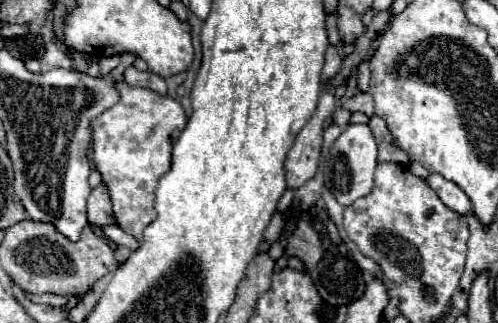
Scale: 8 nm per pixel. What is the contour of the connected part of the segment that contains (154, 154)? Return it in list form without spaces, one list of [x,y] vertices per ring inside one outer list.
[[[124,80],[116,82],[116,92],[120,94],[120,100],[102,112],[96,120],[92,120],[92,162],[102,174],[102,182],[108,188],[112,204],[116,204],[116,222],[118,226],[126,232],[132,234],[134,238],[142,238],[142,232],[148,224],[152,224],[150,216],[150,206],[154,204],[156,198],[156,186],[160,176],[164,176],[170,170],[170,152],[172,152],[172,140],[180,136],[180,132],[186,126],[186,112],[182,104],[170,96],[158,96],[156,92],[148,88],[134,88],[126,84]]]

